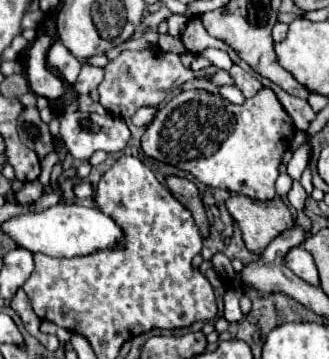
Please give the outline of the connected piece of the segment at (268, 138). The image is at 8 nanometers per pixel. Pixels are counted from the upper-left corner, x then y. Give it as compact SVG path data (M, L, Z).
M262 87L242 105L234 105L208 91L180 91L146 127L142 151L148 157L192 173L208 187L270 201L276 197L274 183L278 179L278 165L294 133L292 117L270 87Z

